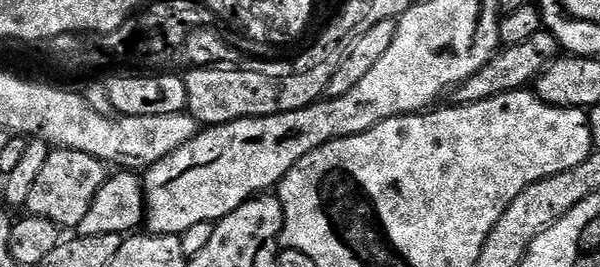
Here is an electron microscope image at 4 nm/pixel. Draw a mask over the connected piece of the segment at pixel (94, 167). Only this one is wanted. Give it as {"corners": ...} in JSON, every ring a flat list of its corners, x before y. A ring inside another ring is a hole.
{"corners":[[66,147,50,150,39,177,31,185,31,193,27,196,24,210,30,215,43,217,62,229,80,228,83,217,87,215,87,209,93,204,95,193,99,193,106,178,106,164,91,157,91,153,79,153]]}

